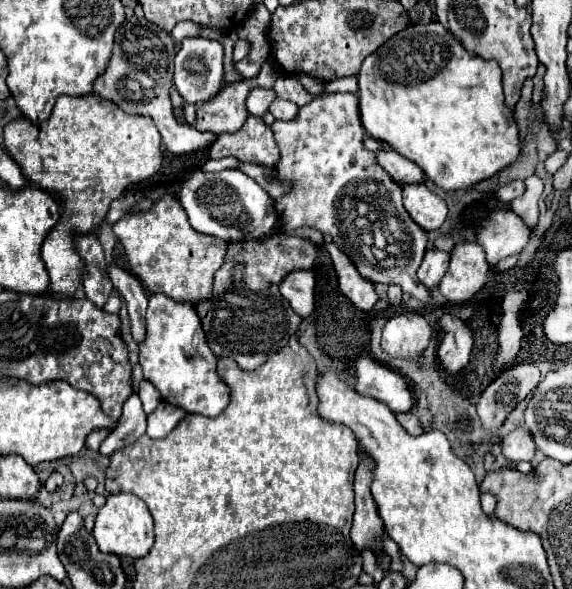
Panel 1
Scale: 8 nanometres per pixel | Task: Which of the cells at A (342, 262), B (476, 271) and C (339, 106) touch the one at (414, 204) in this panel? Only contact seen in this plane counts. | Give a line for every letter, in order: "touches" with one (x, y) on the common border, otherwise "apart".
A: apart
B: apart
C: touches (408, 213)

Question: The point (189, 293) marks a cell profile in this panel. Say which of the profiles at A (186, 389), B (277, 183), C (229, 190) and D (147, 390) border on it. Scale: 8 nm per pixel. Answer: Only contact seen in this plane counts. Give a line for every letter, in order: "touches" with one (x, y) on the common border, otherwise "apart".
A: touches (171, 298)
B: apart
C: touches (195, 228)
D: apart

